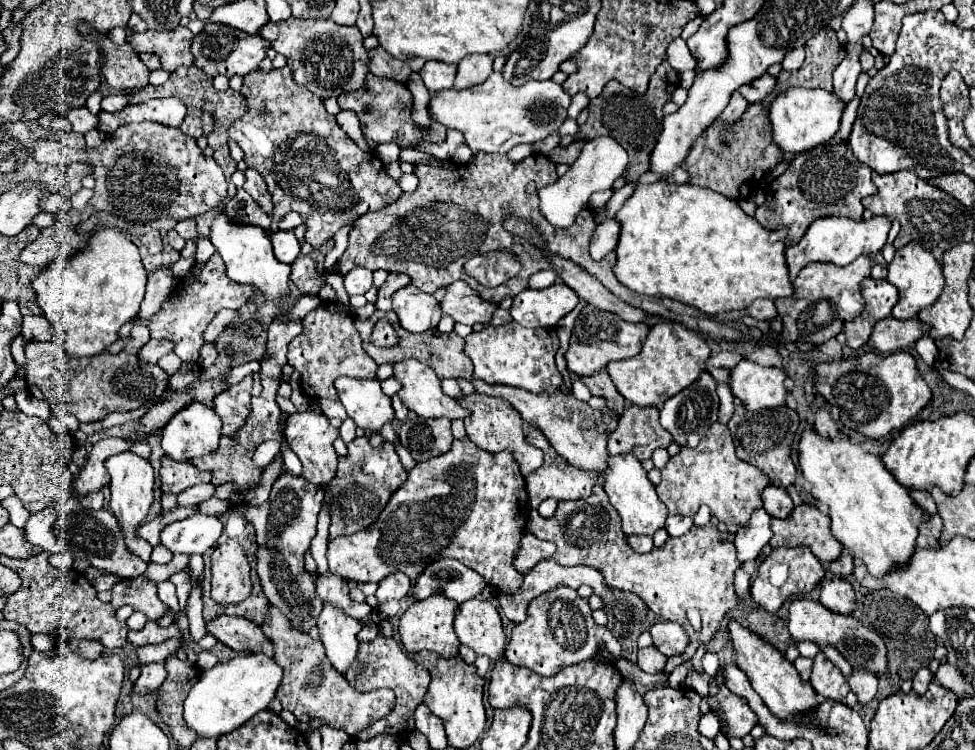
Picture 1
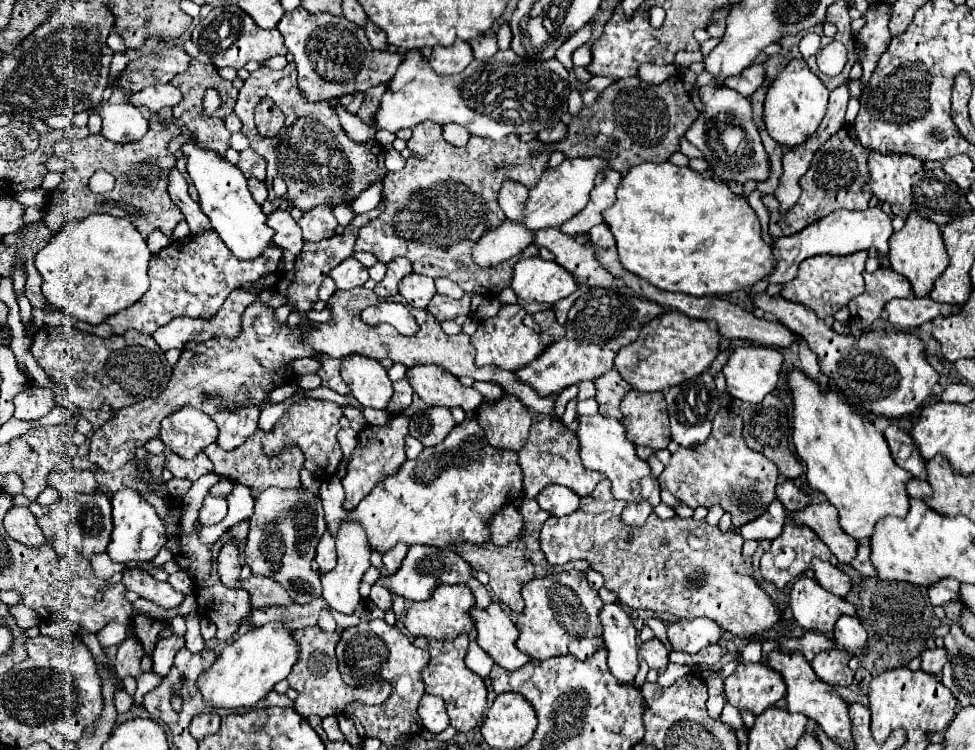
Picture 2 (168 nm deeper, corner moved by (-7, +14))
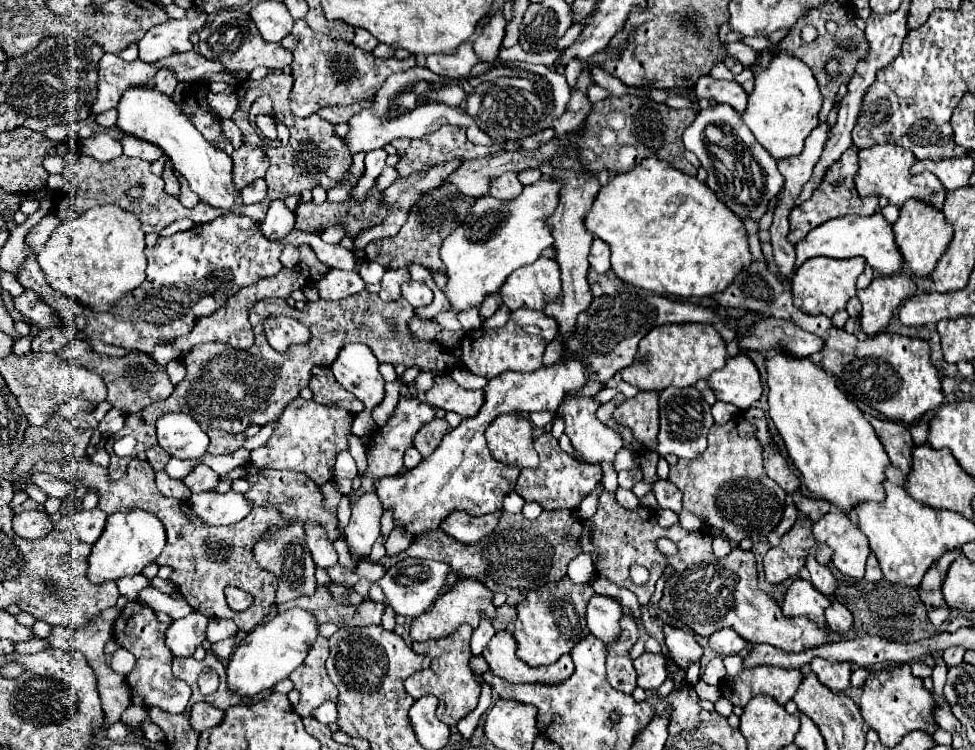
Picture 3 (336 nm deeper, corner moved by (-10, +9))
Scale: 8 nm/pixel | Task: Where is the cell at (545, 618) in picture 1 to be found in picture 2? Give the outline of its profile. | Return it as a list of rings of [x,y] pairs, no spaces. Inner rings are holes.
[[[572,569],[532,579],[524,585],[522,597],[526,607],[516,621],[516,627],[520,631],[516,645],[532,659],[552,659],[568,655],[568,645],[572,641],[600,635],[600,609],[604,607],[604,603],[598,597],[598,591],[588,585],[586,575],[580,571]]]

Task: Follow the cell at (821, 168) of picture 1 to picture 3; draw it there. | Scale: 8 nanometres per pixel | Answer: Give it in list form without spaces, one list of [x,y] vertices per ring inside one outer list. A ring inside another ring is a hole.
[[[851,146],[839,162],[835,162],[831,166],[831,170],[827,172],[827,176],[823,178],[821,186],[815,190],[815,194],[811,196],[811,200],[807,200],[805,204],[797,206],[795,210],[791,210],[789,214],[789,242],[797,244],[799,240],[803,240],[813,228],[817,228],[819,224],[831,220],[831,218],[839,218],[839,216],[847,216],[847,214],[855,214],[855,216],[871,216],[878,208],[878,196],[869,195],[867,198],[859,198],[859,194],[855,192],[855,184],[853,184],[853,176],[859,170],[859,160],[857,160],[857,148]]]

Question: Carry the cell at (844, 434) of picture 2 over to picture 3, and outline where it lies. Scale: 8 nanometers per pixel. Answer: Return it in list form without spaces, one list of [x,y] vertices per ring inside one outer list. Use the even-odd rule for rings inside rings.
[[[779,350],[775,356],[765,358],[767,366],[767,416],[775,424],[779,436],[785,442],[787,454],[793,466],[803,474],[803,482],[817,498],[831,502],[837,508],[853,510],[853,504],[861,500],[881,502],[885,492],[881,482],[885,480],[885,466],[889,466],[889,458],[875,434],[869,426],[861,410],[847,400],[847,396],[837,388],[835,378],[827,374],[821,366],[813,364],[809,358],[793,358],[785,350]]]

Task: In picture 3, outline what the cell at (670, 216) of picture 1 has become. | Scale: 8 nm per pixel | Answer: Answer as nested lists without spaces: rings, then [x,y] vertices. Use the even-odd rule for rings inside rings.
[[[645,158],[639,166],[611,176],[595,196],[591,210],[585,214],[585,228],[593,238],[599,238],[609,246],[611,270],[617,278],[659,296],[699,298],[723,292],[735,280],[739,268],[751,264],[751,252],[741,218],[723,206],[723,202],[719,202],[695,176],[687,176],[659,158]]]

